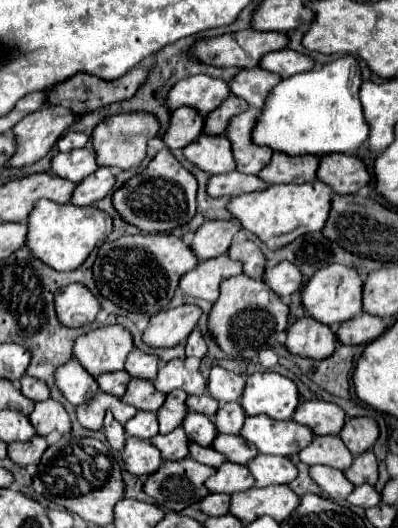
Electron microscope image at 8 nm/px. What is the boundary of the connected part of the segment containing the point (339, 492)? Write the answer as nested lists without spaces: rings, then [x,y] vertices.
[[[312,465],[308,473],[310,479],[324,491],[324,497],[330,501],[344,501],[354,491],[352,483],[338,469],[326,465]]]

